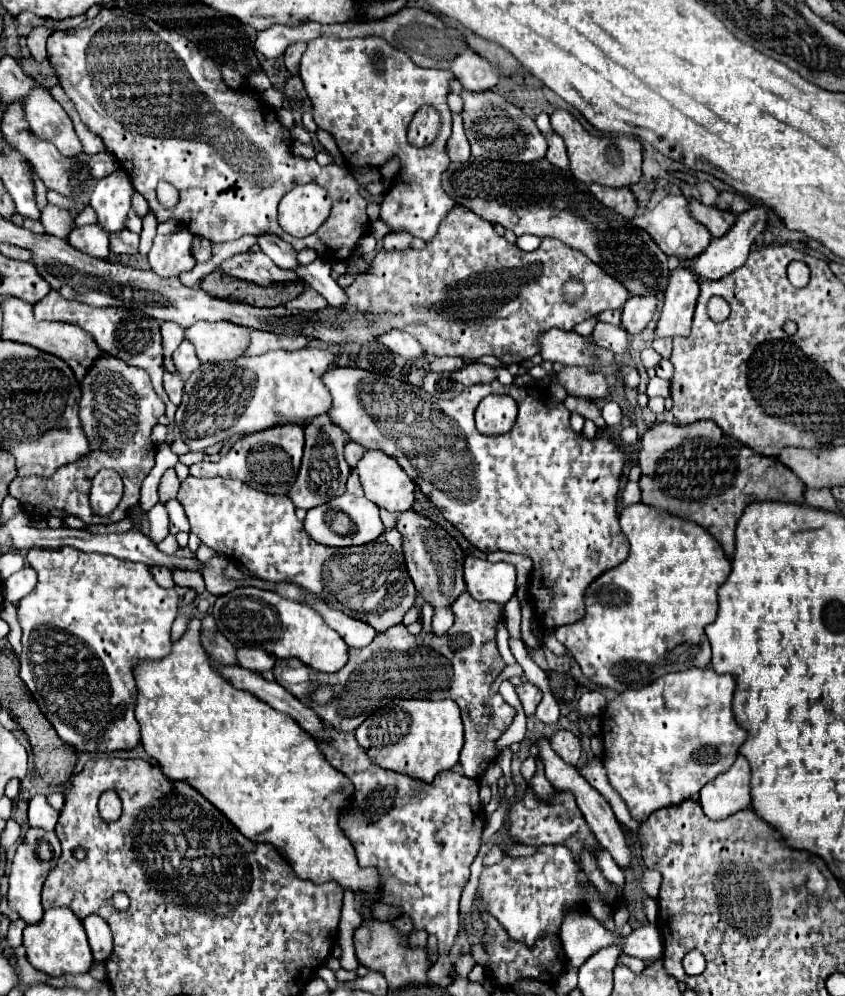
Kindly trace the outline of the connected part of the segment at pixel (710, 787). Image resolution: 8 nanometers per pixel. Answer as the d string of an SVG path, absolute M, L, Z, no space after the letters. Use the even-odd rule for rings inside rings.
M744 756L700 790L700 806L710 820L722 820L750 806L750 766Z

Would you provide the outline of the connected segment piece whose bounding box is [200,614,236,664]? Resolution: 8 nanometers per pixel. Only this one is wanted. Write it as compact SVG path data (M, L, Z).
M208 614L202 618L202 632L200 632L200 640L204 650L218 662L222 664L236 664L236 648L220 634L214 618Z

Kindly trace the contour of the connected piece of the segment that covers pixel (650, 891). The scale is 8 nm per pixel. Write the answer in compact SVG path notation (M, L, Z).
M648 870L644 876L642 876L642 884L640 884L640 888L638 890L642 890L644 894L648 894L648 896L652 896L652 898L656 898L658 896L658 888L660 888L660 882L662 882L662 876L660 876L660 872L652 872L652 870Z

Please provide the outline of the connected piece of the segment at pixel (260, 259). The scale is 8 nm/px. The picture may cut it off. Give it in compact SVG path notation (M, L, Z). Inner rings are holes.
M264 252L236 254L220 264L220 272L246 282L260 284L260 286L266 286L272 282L298 280L292 270L280 270Z

